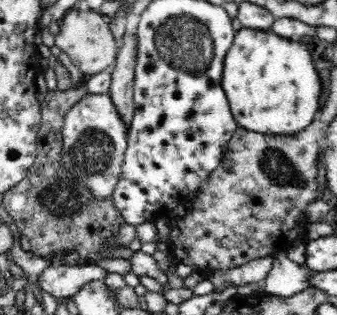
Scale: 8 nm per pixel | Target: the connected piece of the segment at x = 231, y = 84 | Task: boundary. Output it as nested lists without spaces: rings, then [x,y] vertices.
[[[242,27],[235,32],[232,45],[225,54],[221,87],[225,91],[235,123],[250,132],[271,135],[297,134],[315,120],[321,108],[321,78],[307,46],[299,43],[298,39],[286,39],[271,30]]]

